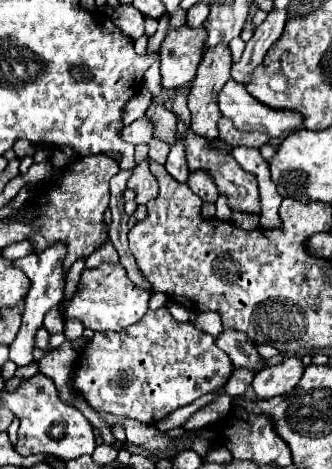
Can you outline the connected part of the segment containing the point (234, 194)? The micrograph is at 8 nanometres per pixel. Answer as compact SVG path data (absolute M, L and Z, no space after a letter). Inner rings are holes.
M187 130L183 140L185 140L183 144L185 144L185 158L187 158L189 172L195 172L195 170L207 172L207 174L213 178L213 182L215 182L219 194L221 194L221 196L227 196L227 206L229 206L231 210L243 212L243 214L257 214L257 216L261 214L259 190L257 190L257 178L255 178L255 174L245 172L245 170L235 162L235 158L233 158L231 154L227 154L227 152L217 152L217 148L213 148L207 138L195 134L193 130Z

